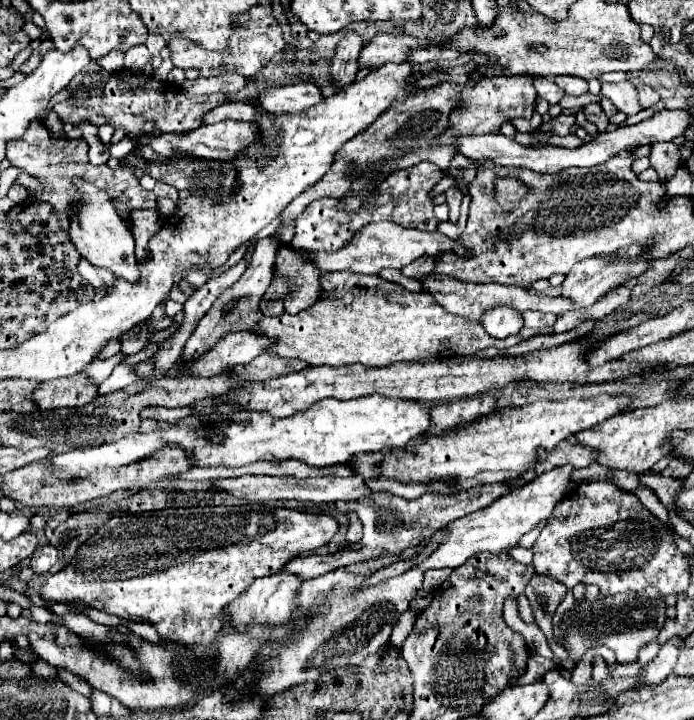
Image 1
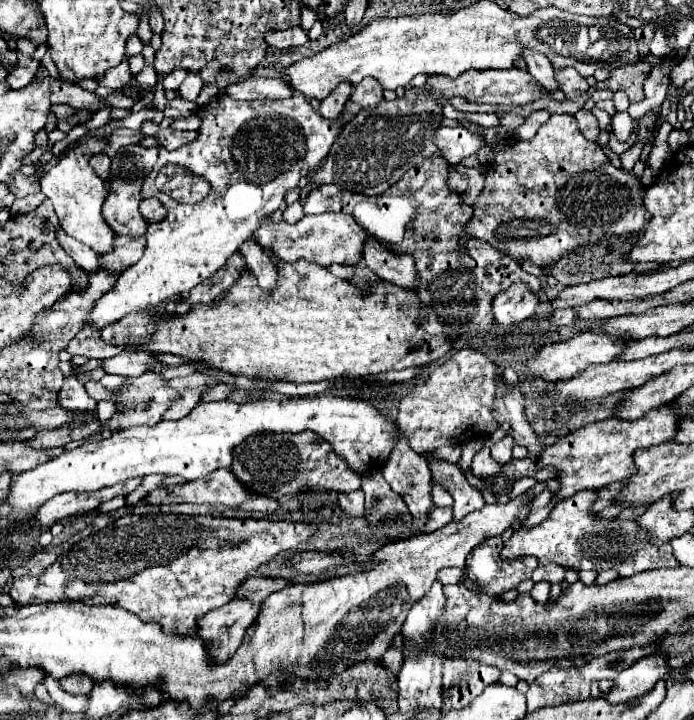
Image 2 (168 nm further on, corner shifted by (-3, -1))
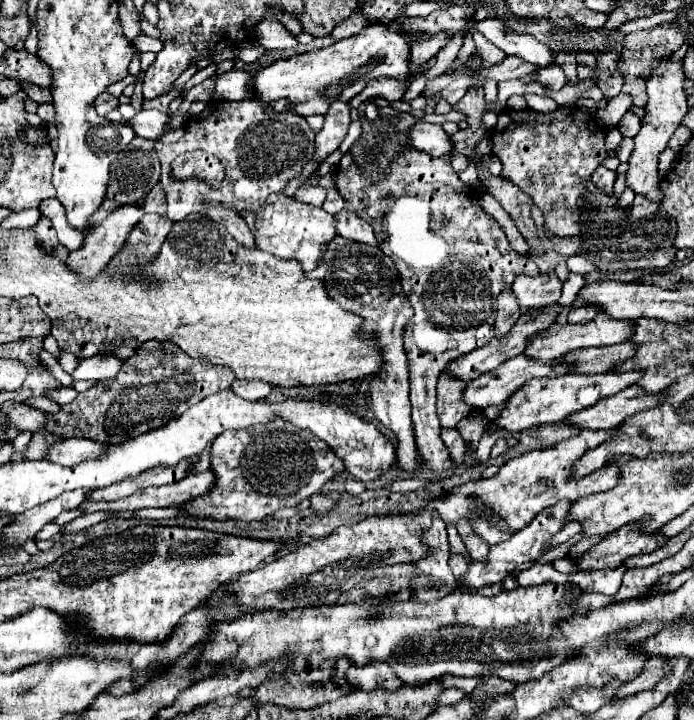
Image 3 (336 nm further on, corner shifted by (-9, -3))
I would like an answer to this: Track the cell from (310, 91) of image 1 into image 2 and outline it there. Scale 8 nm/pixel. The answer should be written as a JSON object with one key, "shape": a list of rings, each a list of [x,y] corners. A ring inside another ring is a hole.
{"shape":[[[247,78],[243,82],[231,84],[227,88],[227,94],[235,100],[279,100],[279,98],[291,98],[295,90],[291,90],[291,86],[287,86],[285,80]]]}

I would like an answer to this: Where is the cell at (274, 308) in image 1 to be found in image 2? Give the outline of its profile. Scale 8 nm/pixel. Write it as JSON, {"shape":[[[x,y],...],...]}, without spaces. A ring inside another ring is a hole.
{"shape":[[[249,238],[249,240],[241,246],[241,254],[245,256],[247,268],[249,268],[249,270],[255,274],[255,278],[259,280],[259,286],[261,286],[265,292],[275,290],[275,286],[277,286],[277,268],[275,268],[273,262],[269,260],[269,256],[263,252],[263,248],[261,248],[253,238]]]}

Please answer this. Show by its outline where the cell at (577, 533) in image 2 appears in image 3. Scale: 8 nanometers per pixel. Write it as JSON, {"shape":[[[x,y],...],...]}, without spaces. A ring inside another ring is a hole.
{"shape":[[[567,500],[557,502],[553,508],[547,508],[545,512],[539,512],[539,514],[533,518],[533,522],[529,522],[521,532],[515,532],[509,540],[491,546],[485,560],[473,560],[473,562],[471,562],[471,566],[469,566],[467,574],[465,574],[463,584],[481,584],[481,586],[487,586],[487,584],[503,582],[505,576],[507,576],[515,566],[519,566],[519,564],[523,564],[523,562],[537,560],[537,558],[541,556],[543,546],[547,544],[547,540],[563,528],[563,518],[567,516],[569,506],[571,506],[571,502],[567,502]]]}

